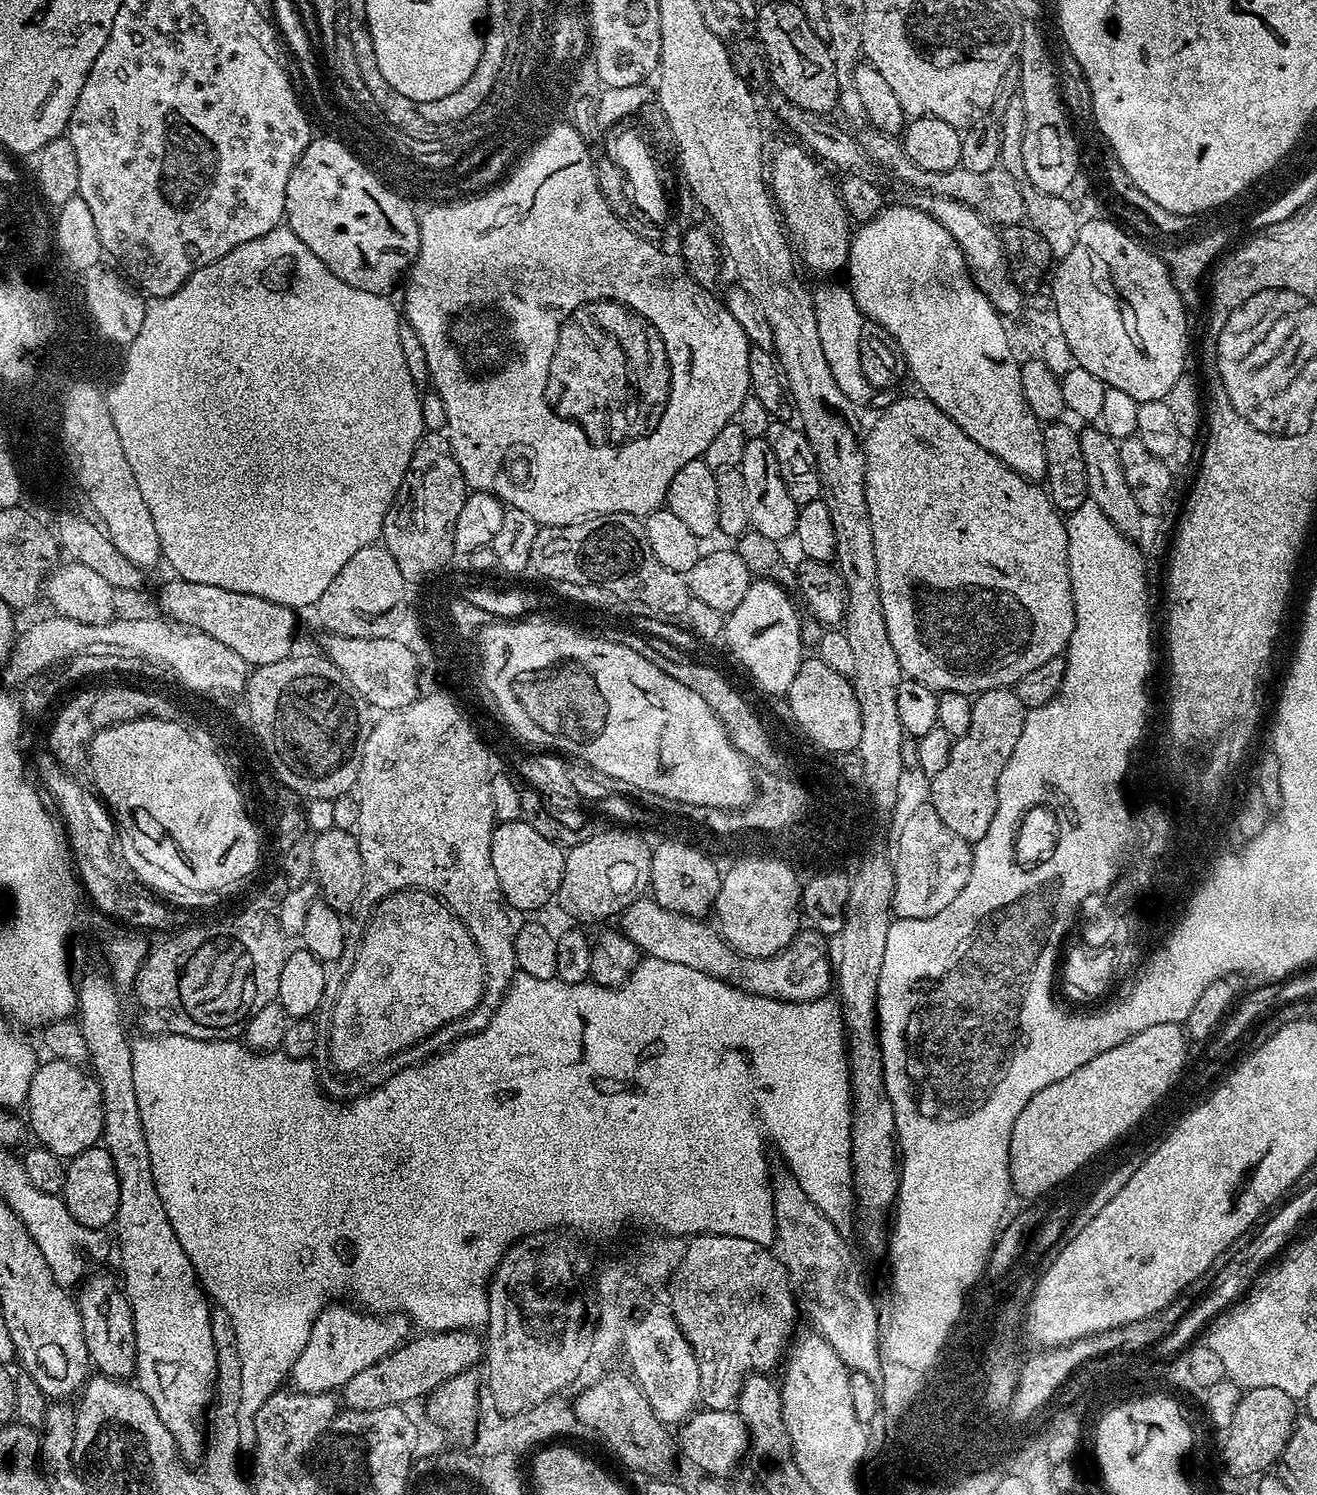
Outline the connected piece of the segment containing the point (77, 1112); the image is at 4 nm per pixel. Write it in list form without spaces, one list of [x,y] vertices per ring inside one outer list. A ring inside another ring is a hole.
[[[51,1058],[37,1063],[36,1073],[30,1080],[26,1101],[27,1127],[32,1127],[40,1144],[51,1155],[71,1158],[82,1154],[87,1148],[95,1148],[104,1134],[104,1107],[100,1082],[91,1071],[79,1064]],[[85,1071],[85,1072],[84,1072]]]

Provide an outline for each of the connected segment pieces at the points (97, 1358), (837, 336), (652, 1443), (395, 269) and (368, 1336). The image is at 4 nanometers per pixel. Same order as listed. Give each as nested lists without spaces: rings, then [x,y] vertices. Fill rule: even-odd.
[[[108,1272],[92,1274],[79,1285],[80,1293],[77,1291],[74,1296],[82,1320],[88,1359],[99,1375],[127,1381],[136,1375],[136,1335],[128,1298],[117,1277],[115,1280]]]
[[[824,282],[820,289],[812,292],[814,310],[818,318],[818,338],[822,341],[822,350],[826,353],[826,362],[830,362],[830,370],[834,374],[834,382],[842,386],[842,394],[853,402],[871,401],[874,390],[868,385],[868,379],[862,366],[860,343],[862,342],[862,326],[866,317],[854,302],[851,288],[840,284]]]
[[[608,1372],[600,1376],[589,1388],[584,1388],[574,1399],[575,1419],[586,1427],[593,1428],[610,1447],[616,1456],[628,1468],[636,1472],[660,1474],[663,1468],[672,1464],[674,1436],[666,1425],[655,1416],[646,1394],[631,1375],[620,1372]]]
[[[324,140],[322,146],[308,148],[297,171],[290,174],[290,182],[286,182],[284,220],[290,231],[298,234],[342,282],[350,282],[350,286],[370,290],[379,296],[391,293],[391,288],[401,283],[418,255],[418,234],[412,212],[408,212],[392,192],[384,192],[340,144],[328,144],[328,140]]]
[[[333,1302],[316,1315],[316,1321],[308,1330],[306,1346],[302,1346],[302,1354],[298,1354],[290,1373],[290,1384],[292,1380],[291,1387],[295,1391],[306,1394],[335,1393],[343,1389],[354,1374],[366,1370],[366,1366],[374,1366],[374,1362],[386,1358],[409,1339],[410,1321],[407,1316],[369,1314],[347,1306],[352,1307],[344,1302]]]

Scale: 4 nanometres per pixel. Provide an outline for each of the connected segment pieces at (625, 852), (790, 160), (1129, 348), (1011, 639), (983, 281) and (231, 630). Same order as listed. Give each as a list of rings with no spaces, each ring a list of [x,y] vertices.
[[[612,826],[609,832],[596,832],[593,834],[585,835],[584,841],[580,844],[576,844],[573,848],[567,849],[564,858],[564,873],[562,874],[562,882],[560,883],[560,891],[558,893],[558,904],[564,907],[564,912],[568,916],[573,916],[576,920],[608,920],[619,917],[621,913],[625,912],[635,900],[641,899],[649,891],[652,883],[652,848],[650,844],[647,844],[642,837],[639,836],[639,831],[636,830],[625,830],[620,826]]]
[[[792,143],[782,145],[773,156],[771,153],[772,199],[782,217],[787,235],[794,241],[799,263],[824,276],[820,278],[828,278],[831,272],[843,273],[847,269],[854,228],[840,197],[837,181],[828,177],[829,169],[804,144]]]
[[[1092,220],[1081,223],[1078,242],[1058,261],[1052,279],[1052,298],[1057,321],[1061,324],[1063,343],[1068,343],[1077,365],[1097,376],[1104,385],[1130,394],[1137,404],[1165,399],[1174,382],[1185,375],[1182,338],[1189,331],[1188,316],[1178,302],[1176,286],[1168,274],[1168,265],[1139,239],[1121,232],[1119,223]]]
[[[923,394],[916,396],[901,395],[891,406],[885,408],[876,417],[872,429],[864,440],[864,453],[866,454],[866,510],[870,510],[870,530],[874,530],[874,558],[878,558],[878,590],[882,598],[882,614],[886,618],[886,634],[890,634],[890,642],[894,646],[894,654],[898,654],[900,671],[909,680],[922,682],[922,686],[930,686],[938,694],[941,692],[961,692],[967,696],[975,697],[977,694],[986,690],[995,688],[1012,688],[1030,670],[1050,662],[1050,658],[1061,655],[1067,649],[1070,638],[1074,634],[1076,625],[1076,603],[1072,597],[1072,583],[1070,582],[1070,570],[1068,569],[1068,526],[1065,517],[1056,511],[1052,505],[1052,498],[1039,483],[1027,480],[1025,476],[1020,476],[1012,468],[1008,468],[994,454],[990,454],[974,438],[970,438],[964,431],[958,427],[954,421],[948,417],[934,402]]]
[[[927,194],[921,195],[919,199],[918,207],[923,212],[931,214],[938,222],[942,222],[942,226],[946,226],[946,230],[950,230],[954,242],[958,242],[964,255],[964,261],[968,264],[968,270],[972,273],[972,280],[975,281],[978,290],[982,290],[982,294],[986,294],[986,298],[996,307],[997,312],[1005,317],[1017,315],[1021,311],[1020,289],[1010,271],[1001,233],[984,217],[979,216],[974,209],[962,202],[954,202],[950,198]]]
[[[171,579],[160,588],[159,611],[168,620],[185,629],[210,634],[210,638],[218,638],[218,642],[230,646],[230,650],[242,658],[267,659],[276,663],[285,660],[293,651],[297,616],[293,609],[254,594],[234,594],[234,590],[222,590],[217,584],[208,586],[206,582]]]

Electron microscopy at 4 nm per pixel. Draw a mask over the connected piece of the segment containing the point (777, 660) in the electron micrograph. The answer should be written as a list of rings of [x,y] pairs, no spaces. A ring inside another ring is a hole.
[[[767,578],[753,579],[750,590],[746,590],[746,598],[734,606],[734,610],[727,613],[724,622],[723,643],[728,643],[728,648],[732,651],[732,656],[752,675],[752,680],[764,692],[769,692],[772,696],[783,697],[790,690],[790,682],[794,682],[794,674],[798,674],[800,665],[806,659],[806,645],[800,625],[802,616],[796,613],[796,608],[792,605],[789,593],[781,588],[779,584]]]

